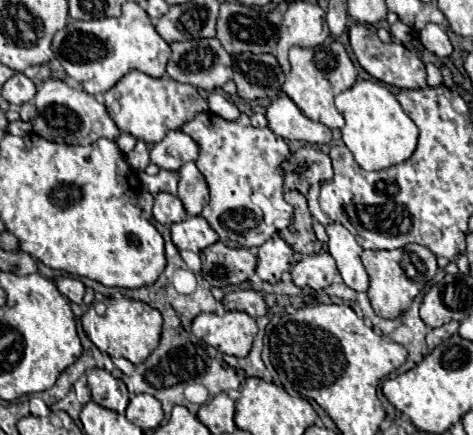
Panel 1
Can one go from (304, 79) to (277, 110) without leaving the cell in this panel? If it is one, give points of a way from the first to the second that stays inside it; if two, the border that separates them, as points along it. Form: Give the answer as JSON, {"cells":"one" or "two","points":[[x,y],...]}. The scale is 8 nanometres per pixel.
{"cells":"two","points":[[286,96],[292,99],[296,107],[308,119],[322,123],[322,125],[333,130]]}

